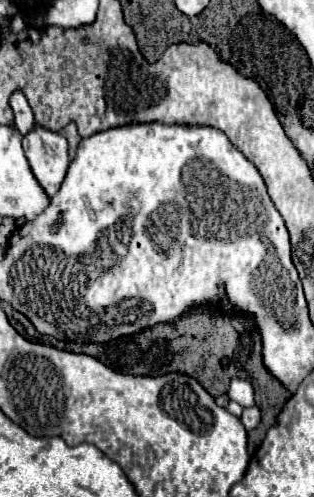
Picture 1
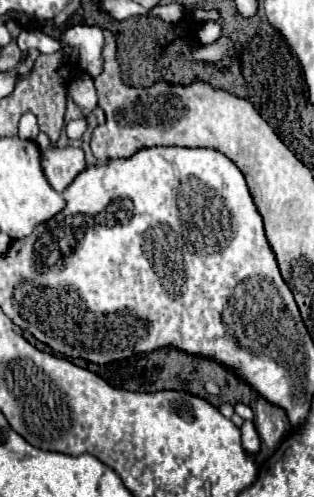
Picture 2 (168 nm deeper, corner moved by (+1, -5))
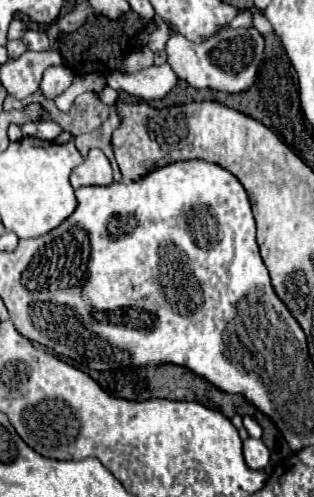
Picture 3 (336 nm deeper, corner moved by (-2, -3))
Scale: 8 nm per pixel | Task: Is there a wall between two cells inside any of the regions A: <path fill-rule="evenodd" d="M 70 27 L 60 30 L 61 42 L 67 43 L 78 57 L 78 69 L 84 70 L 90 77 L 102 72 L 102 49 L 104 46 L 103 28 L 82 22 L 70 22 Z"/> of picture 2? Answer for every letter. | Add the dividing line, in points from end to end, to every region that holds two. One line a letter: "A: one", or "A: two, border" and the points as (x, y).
A: one

